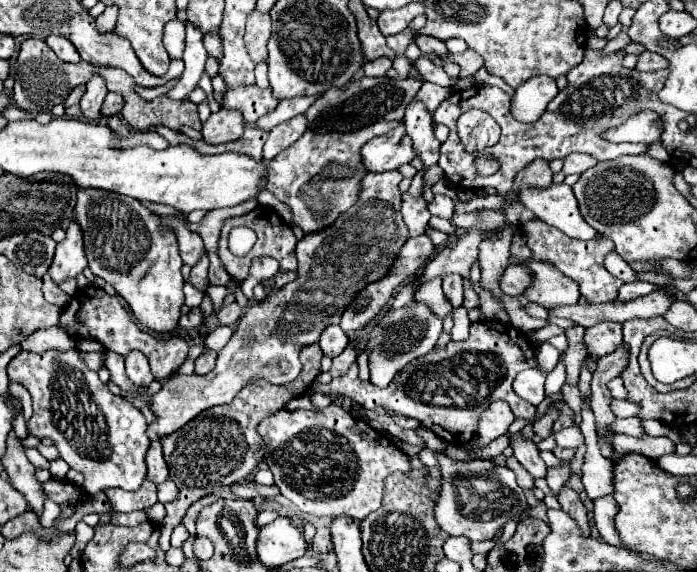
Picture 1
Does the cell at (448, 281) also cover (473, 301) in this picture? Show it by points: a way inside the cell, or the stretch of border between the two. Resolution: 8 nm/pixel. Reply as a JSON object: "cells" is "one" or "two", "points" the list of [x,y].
{"cells":"two","points":[[462,277],[464,282],[464,299],[462,306]]}

